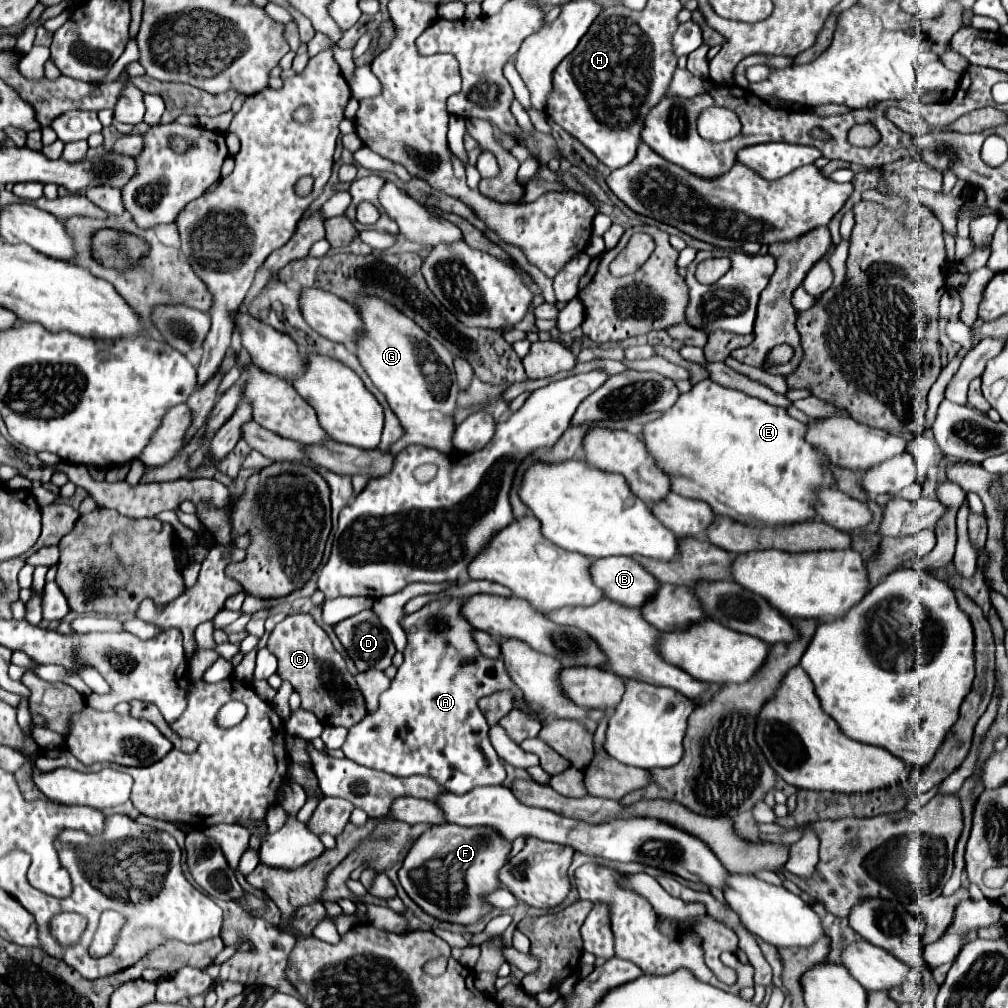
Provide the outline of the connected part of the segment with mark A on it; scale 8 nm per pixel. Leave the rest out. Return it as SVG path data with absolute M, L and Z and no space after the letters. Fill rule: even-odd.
M442 597L426 603L422 609L402 617L402 629L408 635L408 645L404 649L404 663L398 667L392 685L382 693L380 707L376 713L364 717L358 725L348 729L346 743L342 751L348 759L386 771L398 777L410 775L428 775L434 777L450 793L464 795L480 785L502 785L506 779L504 763L494 751L484 715L478 711L478 699L492 695L496 691L512 689L514 683L504 671L502 659L488 659L480 655L480 649L474 641L474 629L462 615L464 597Z

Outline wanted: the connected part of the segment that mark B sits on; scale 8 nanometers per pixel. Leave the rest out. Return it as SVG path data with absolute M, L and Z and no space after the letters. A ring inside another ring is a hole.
M604 557L592 561L592 581L620 605L642 609L658 591L658 581L632 557Z

